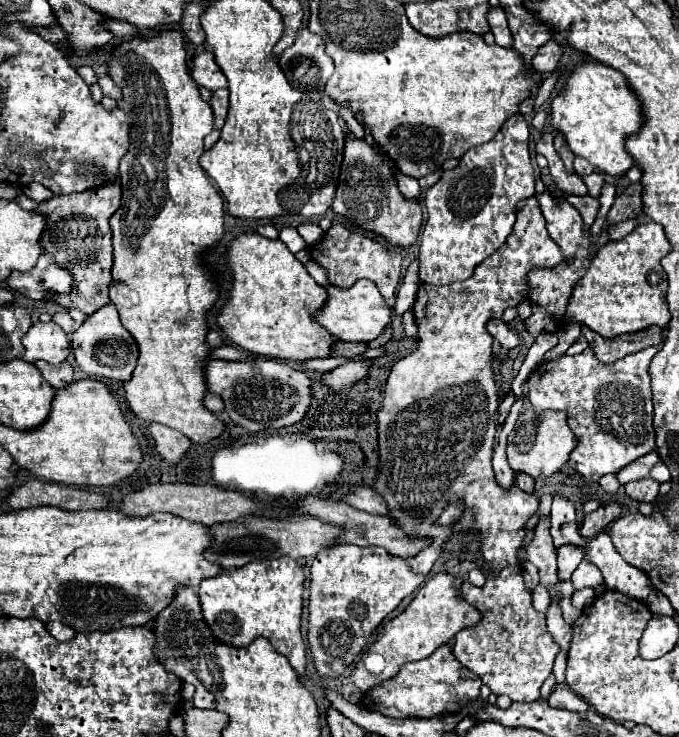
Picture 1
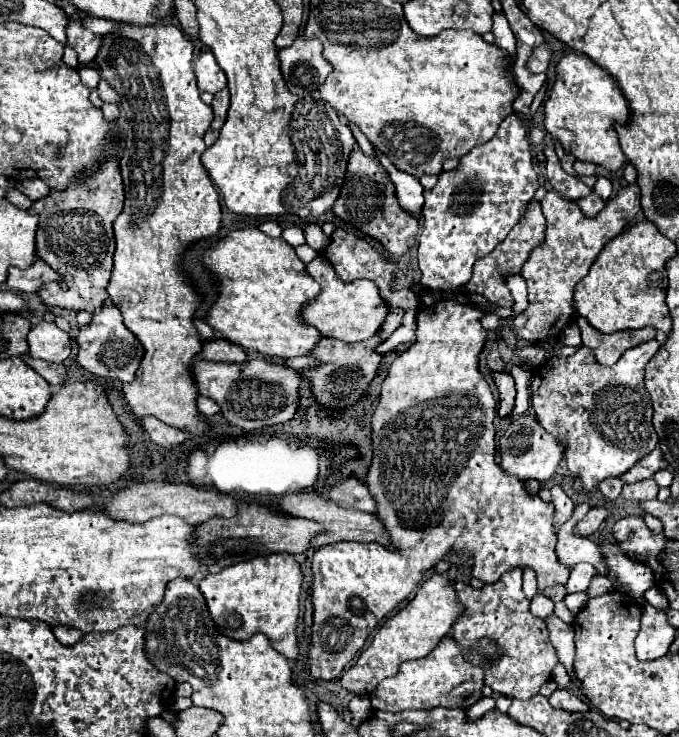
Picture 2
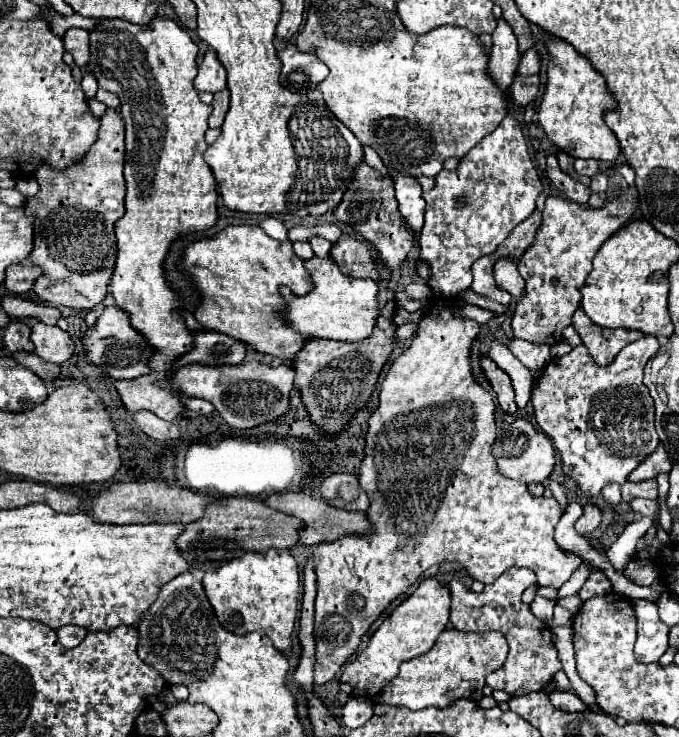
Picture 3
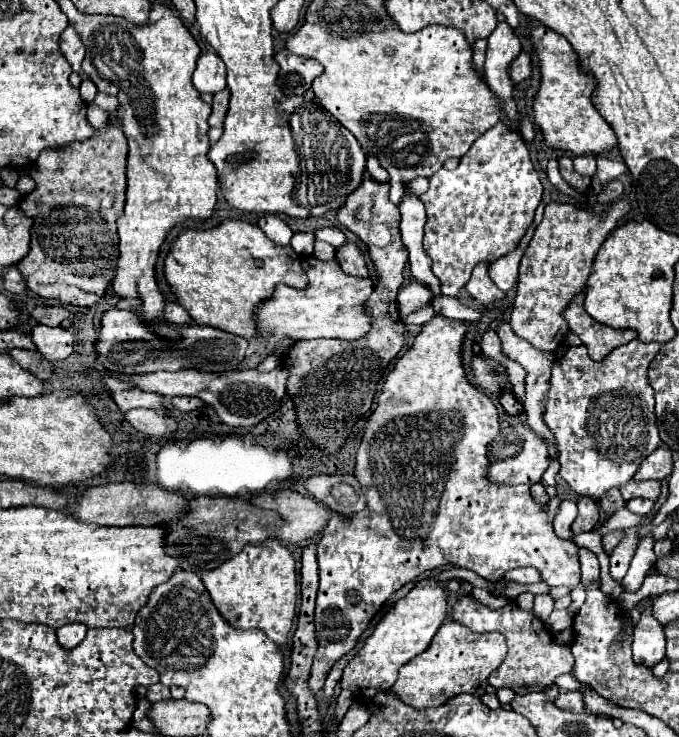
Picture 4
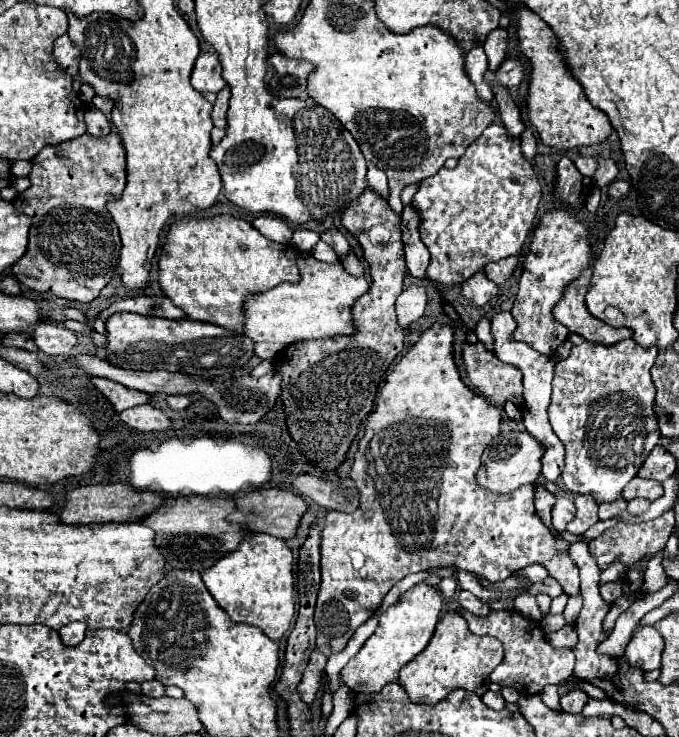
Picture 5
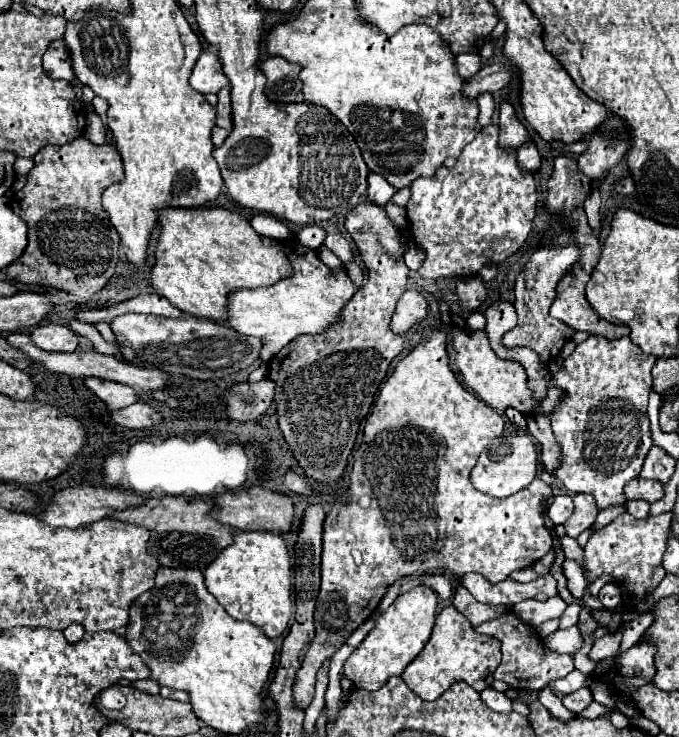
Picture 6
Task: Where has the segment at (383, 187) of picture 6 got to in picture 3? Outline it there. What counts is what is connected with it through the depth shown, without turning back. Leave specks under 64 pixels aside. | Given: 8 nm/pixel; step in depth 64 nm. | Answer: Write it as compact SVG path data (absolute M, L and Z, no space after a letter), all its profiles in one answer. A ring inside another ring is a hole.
M364 146L364 162L366 162L370 168L374 168L376 172L380 172L382 176L388 176L388 168L382 164L382 160L376 156L376 152L374 152L372 148L368 148L368 146Z

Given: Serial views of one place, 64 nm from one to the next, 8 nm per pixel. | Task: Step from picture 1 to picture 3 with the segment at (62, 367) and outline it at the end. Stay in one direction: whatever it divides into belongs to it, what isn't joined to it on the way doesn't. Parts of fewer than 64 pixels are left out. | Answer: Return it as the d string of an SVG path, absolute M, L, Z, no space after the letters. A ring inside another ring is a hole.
M16 352L14 358L22 366L26 366L28 370L32 370L36 376L40 376L44 382L52 382L60 374L60 366L58 364L50 364L50 362L42 360L40 356L36 356L34 352Z

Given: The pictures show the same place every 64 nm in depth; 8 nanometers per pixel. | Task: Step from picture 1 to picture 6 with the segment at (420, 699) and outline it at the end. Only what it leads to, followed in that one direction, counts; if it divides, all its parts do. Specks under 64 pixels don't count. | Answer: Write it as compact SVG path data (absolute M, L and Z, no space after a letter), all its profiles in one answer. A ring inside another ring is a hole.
M446 606L436 616L436 624L428 644L402 672L402 680L424 700L436 700L444 690L460 680L470 684L476 692L482 692L484 688L492 686L492 674L500 664L500 656L500 640L488 634L478 634L454 606Z

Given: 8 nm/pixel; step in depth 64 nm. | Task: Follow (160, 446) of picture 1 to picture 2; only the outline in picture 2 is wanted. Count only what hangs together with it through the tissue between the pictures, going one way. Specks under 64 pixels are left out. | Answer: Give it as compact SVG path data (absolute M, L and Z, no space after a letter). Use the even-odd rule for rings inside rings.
M144 416L144 418L140 418L140 426L148 432L148 436L156 442L156 444L160 444L160 446L164 446L164 448L174 448L174 446L178 446L178 444L182 444L184 440L186 440L186 434L182 432L182 430L178 430L178 428L172 428L172 426L168 426L168 424L164 424L164 422L160 422L158 418L154 418L154 416Z

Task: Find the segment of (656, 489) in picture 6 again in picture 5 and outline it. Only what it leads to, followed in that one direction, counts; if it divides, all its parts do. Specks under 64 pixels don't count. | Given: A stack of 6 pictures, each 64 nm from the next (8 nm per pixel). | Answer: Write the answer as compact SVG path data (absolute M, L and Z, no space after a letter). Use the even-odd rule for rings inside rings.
M632 478L628 482L628 486L622 492L624 500L632 500L632 498L646 498L646 500L656 500L662 496L662 484L654 482L654 480L644 480L644 478Z

